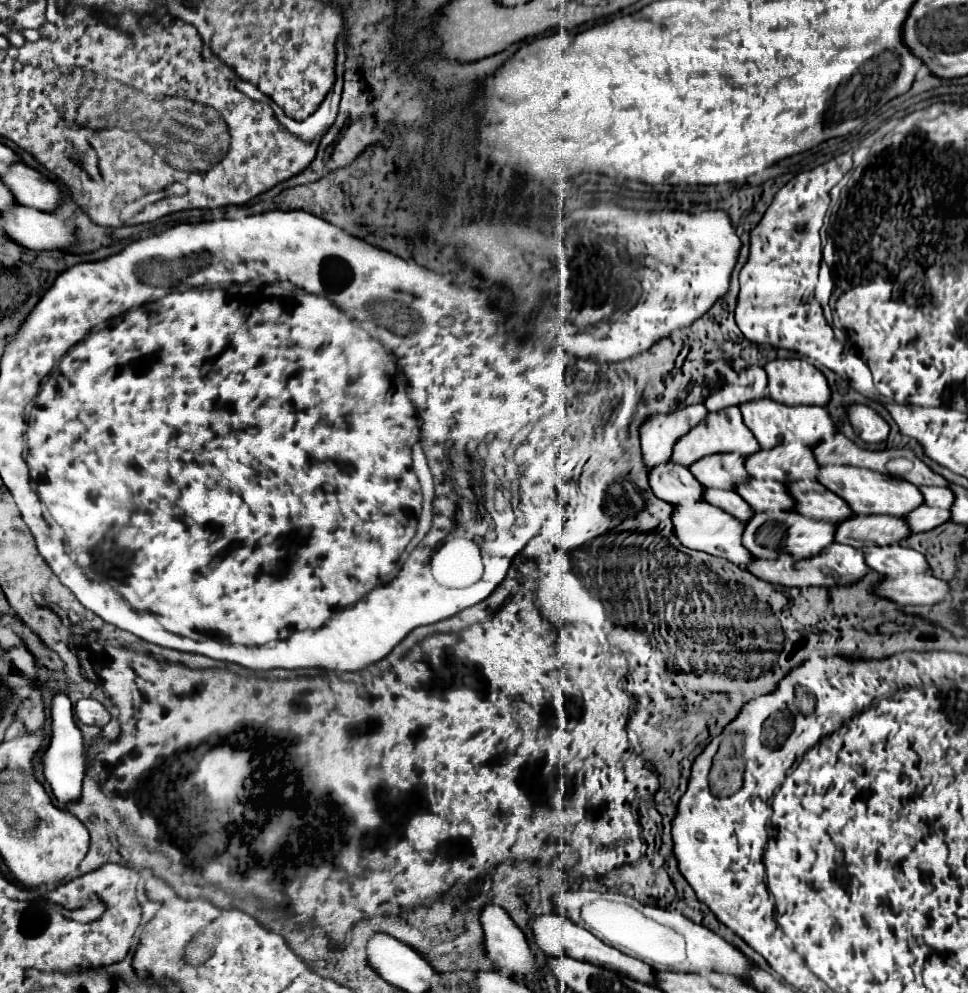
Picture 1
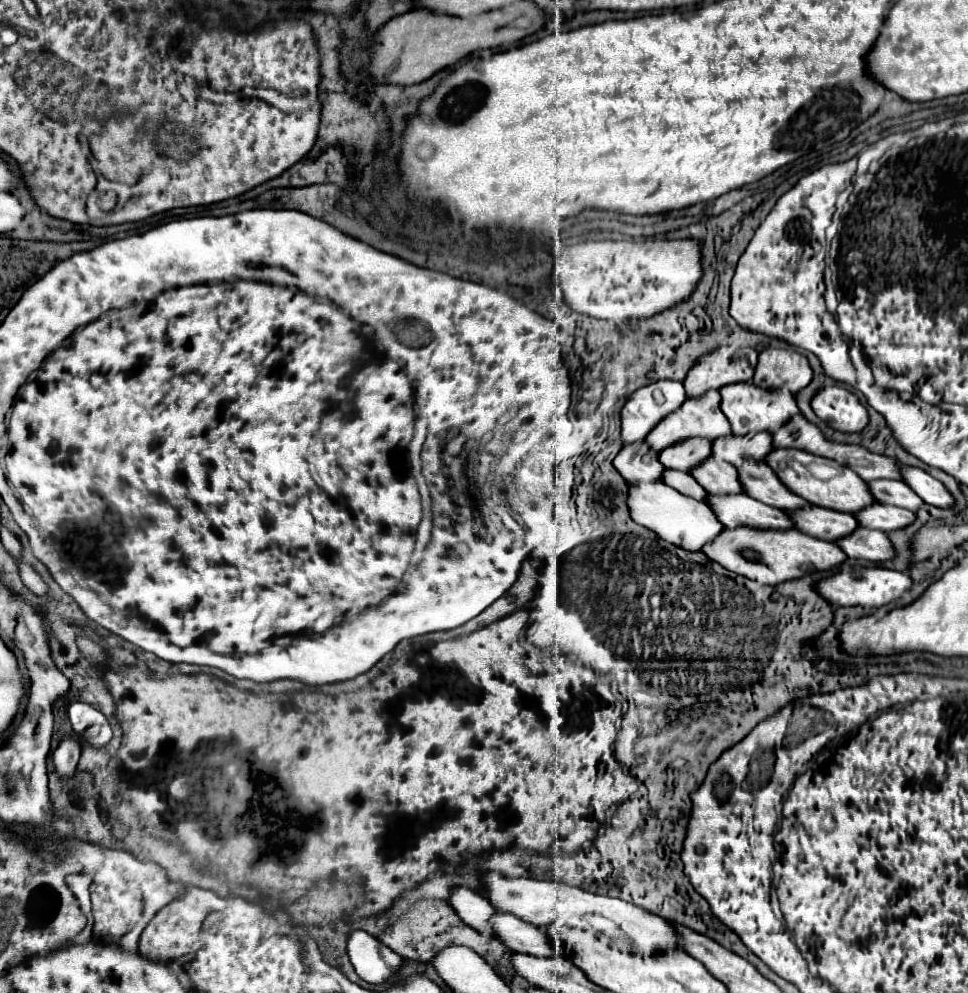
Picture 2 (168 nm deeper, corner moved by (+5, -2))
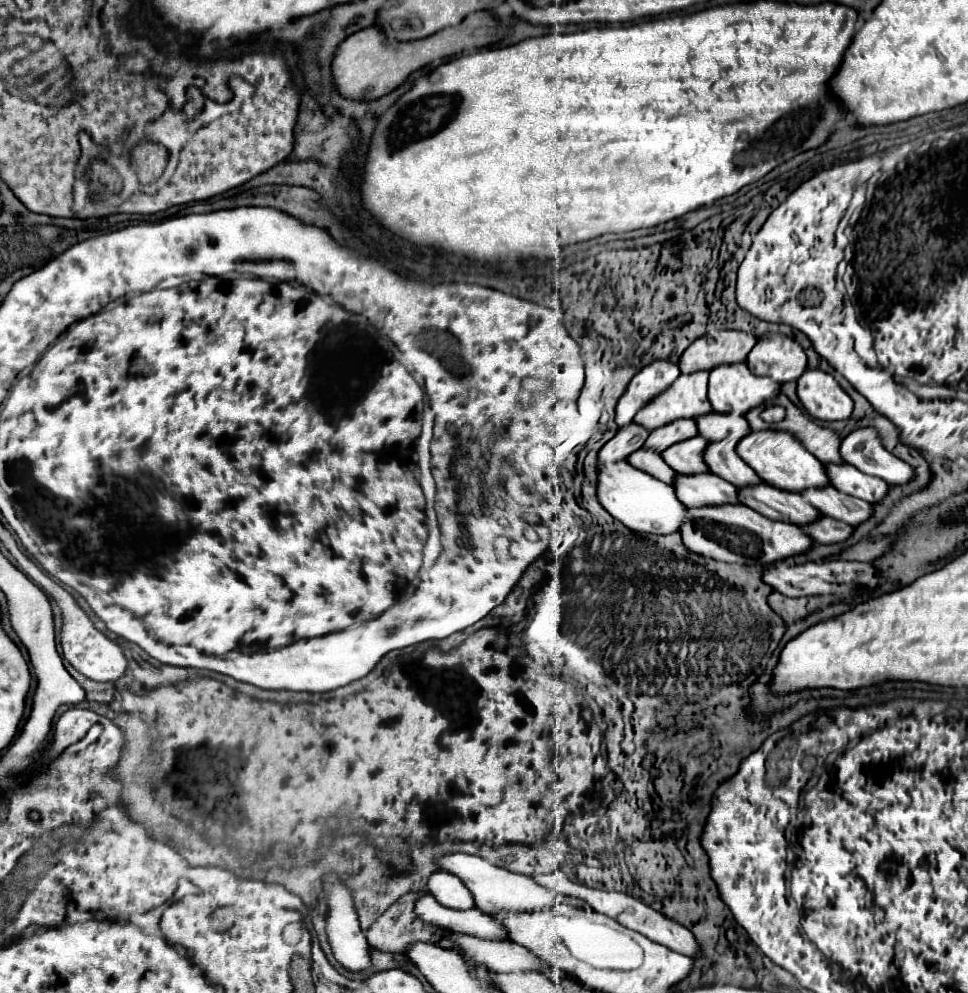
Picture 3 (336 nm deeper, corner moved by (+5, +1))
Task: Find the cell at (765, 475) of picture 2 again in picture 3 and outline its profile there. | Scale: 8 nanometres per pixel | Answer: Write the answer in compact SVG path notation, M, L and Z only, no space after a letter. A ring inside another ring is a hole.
M722 439L716 443L708 443L704 449L706 467L720 475L722 479L734 483L736 487L744 487L748 483L760 483L758 475L736 455L734 443L730 439Z

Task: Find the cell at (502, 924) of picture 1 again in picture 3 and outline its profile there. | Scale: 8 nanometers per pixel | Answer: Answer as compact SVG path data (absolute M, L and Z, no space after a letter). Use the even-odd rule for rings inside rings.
M438 871L428 877L428 893L432 893L440 905L450 909L472 909L474 899L464 883L450 873Z

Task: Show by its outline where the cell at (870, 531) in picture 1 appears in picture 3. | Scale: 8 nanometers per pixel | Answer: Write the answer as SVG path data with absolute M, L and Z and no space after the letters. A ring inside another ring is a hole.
M768 483L740 487L738 501L768 519L794 525L804 525L820 517L820 513L814 511L814 507L810 507L810 503L806 503L800 493L782 491Z

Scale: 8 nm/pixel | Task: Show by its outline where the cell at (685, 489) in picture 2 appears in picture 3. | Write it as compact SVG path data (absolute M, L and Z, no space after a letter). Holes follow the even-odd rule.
M642 447L642 449L634 451L632 455L628 455L628 463L634 465L634 467L638 467L640 471L646 471L646 473L654 475L656 479L662 479L664 483L672 485L672 479L674 479L676 471L670 469L670 467L666 467L666 463L660 457L660 453Z

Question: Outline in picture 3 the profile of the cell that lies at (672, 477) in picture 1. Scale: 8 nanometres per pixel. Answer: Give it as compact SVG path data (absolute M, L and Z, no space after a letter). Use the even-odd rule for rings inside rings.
M628 423L626 427L620 427L618 433L600 449L598 461L600 463L616 463L618 459L626 459L626 455L640 449L646 441L648 431L640 427L638 423Z

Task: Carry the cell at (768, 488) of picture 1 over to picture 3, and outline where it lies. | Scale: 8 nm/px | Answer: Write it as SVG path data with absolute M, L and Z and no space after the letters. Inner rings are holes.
M696 435L664 449L662 459L676 473L702 473L706 471L706 463L702 463L702 447L706 447L706 439L702 439L702 435Z

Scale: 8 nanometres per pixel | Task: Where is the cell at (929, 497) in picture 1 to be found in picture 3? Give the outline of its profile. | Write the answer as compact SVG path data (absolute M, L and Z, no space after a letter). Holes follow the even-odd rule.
M826 463L826 477L832 483L832 487L836 487L838 491L864 499L864 501L880 501L886 493L888 493L888 483L882 479L874 479L868 477L864 473L860 473L856 467L850 467L846 463L834 465L834 463Z

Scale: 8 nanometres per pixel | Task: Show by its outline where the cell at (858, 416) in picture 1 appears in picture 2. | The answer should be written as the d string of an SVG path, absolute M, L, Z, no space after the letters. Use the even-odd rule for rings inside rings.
M838 386L822 388L812 398L812 410L834 430L848 434L862 432L870 422L868 410L858 402L858 398L850 390Z

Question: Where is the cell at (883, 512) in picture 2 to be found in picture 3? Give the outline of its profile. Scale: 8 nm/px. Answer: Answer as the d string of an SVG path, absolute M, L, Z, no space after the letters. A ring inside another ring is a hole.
M812 487L808 491L800 491L800 495L822 515L834 517L852 527L856 527L858 523L868 519L872 513L870 503L866 503L858 497L850 497L834 487Z

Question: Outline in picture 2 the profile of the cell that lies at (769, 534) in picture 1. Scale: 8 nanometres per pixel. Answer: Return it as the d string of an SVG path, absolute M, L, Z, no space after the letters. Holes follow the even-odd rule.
M710 494L708 506L718 514L726 528L756 528L756 530L790 530L792 518L778 508L766 506L746 494Z

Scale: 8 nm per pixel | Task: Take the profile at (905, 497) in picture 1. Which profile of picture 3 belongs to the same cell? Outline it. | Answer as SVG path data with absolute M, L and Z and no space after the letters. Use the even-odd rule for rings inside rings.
M778 429L752 431L738 441L736 453L740 455L740 459L744 463L748 463L756 471L756 475L762 481L766 481L774 487L782 487L784 491L804 491L810 487L830 485L826 479L824 465L818 459L814 459L814 455L810 455L802 447L802 443L798 443L794 439L794 435L788 431L778 431Z

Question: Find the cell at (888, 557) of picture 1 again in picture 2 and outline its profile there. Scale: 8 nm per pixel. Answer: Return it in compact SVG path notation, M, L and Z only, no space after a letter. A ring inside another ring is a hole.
M862 528L858 530L858 534L852 534L852 538L842 538L842 542L836 542L836 544L842 546L848 558L868 560L872 564L888 562L896 554L886 534L878 530L868 530L868 528Z

